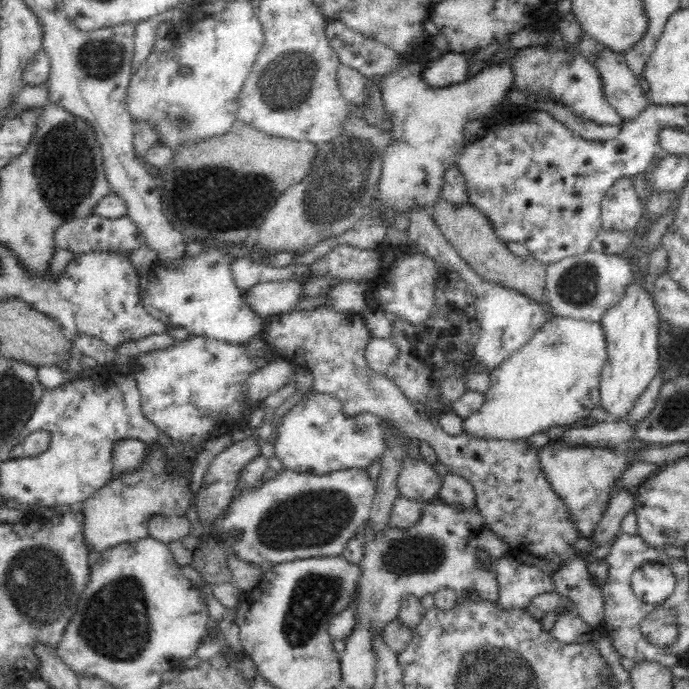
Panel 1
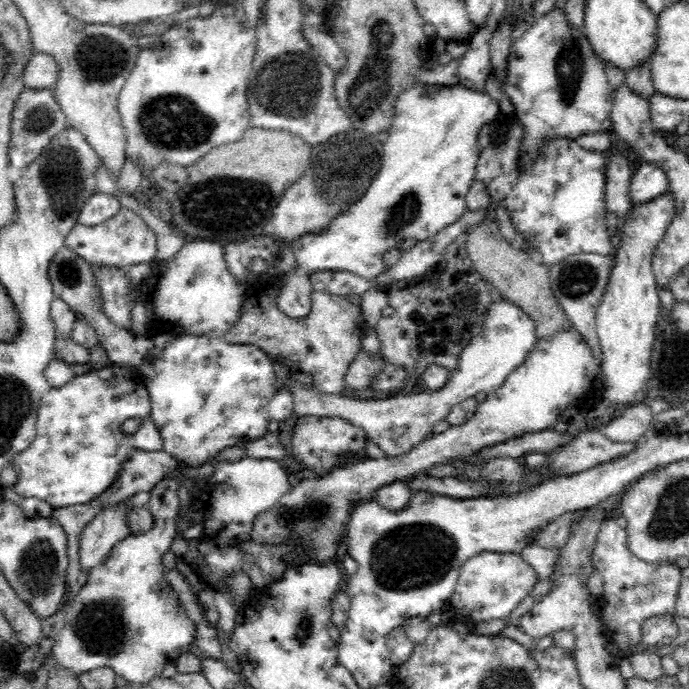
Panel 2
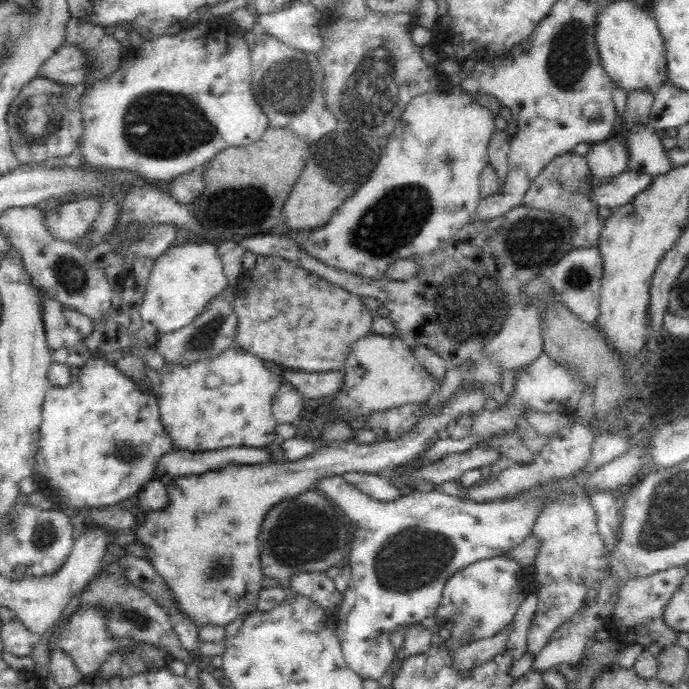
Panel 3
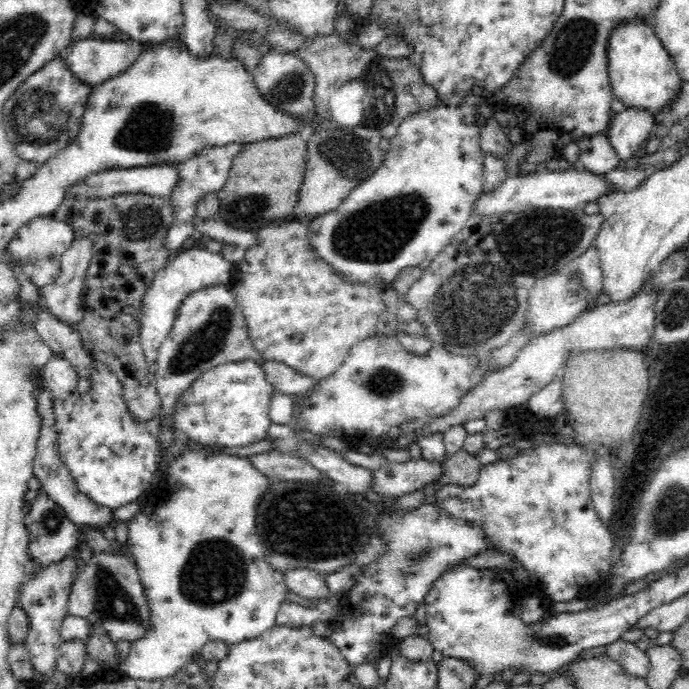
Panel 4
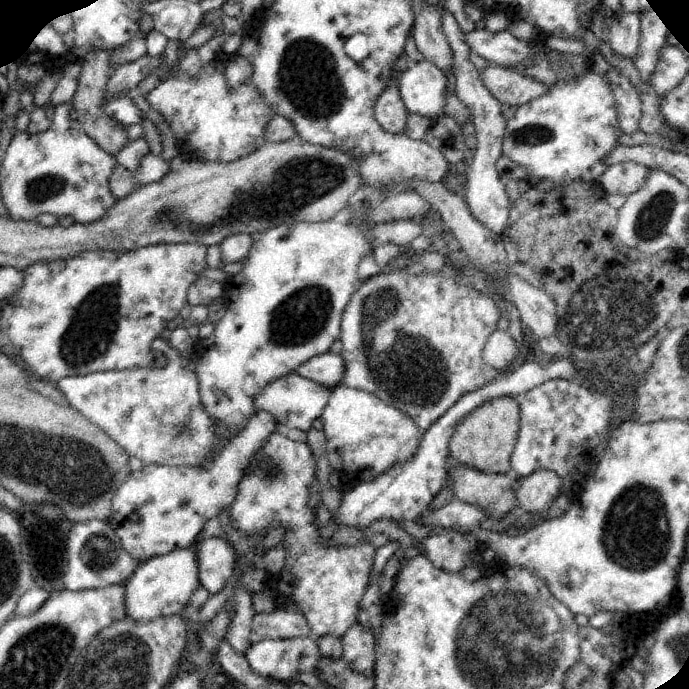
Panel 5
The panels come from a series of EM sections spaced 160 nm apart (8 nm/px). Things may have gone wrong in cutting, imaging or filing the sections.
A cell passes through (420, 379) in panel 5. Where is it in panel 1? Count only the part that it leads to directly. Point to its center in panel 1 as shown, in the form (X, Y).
(512, 494)

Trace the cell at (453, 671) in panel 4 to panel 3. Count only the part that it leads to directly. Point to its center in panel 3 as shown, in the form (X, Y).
(477, 654)

